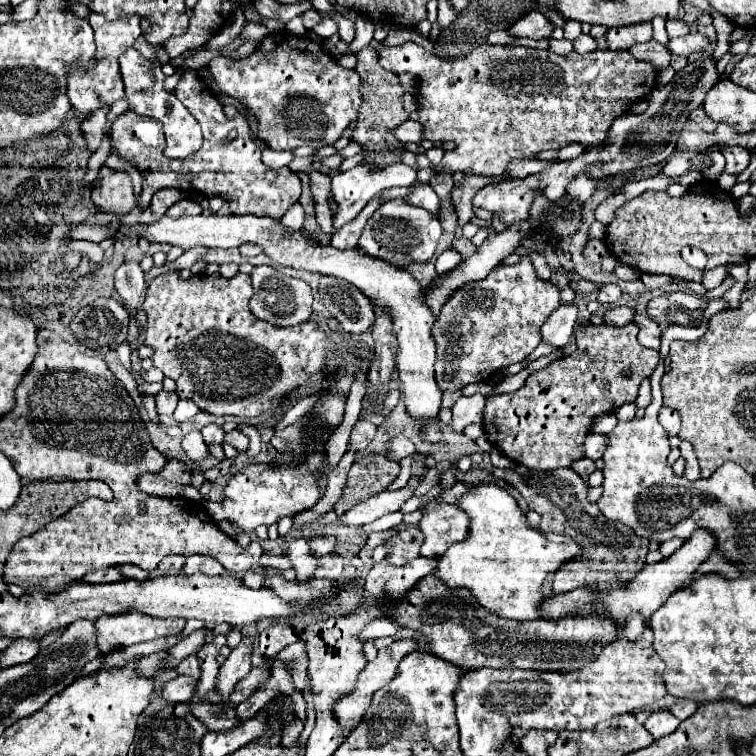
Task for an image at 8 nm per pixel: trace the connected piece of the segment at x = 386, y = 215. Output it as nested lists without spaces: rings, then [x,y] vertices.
[[[405,198],[389,200],[381,204],[373,216],[367,220],[363,234],[359,238],[359,246],[373,254],[379,256],[393,266],[407,266],[411,262],[429,262],[435,254],[437,242],[441,238],[443,230],[439,224],[439,218],[419,206],[411,206]]]

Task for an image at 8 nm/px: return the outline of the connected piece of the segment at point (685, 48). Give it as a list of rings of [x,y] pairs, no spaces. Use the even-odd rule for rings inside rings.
[[[693,32],[693,34],[687,34],[683,38],[671,38],[667,50],[671,54],[679,54],[679,56],[689,56],[691,52],[701,52],[705,50],[707,46],[707,38],[703,38],[699,32]]]

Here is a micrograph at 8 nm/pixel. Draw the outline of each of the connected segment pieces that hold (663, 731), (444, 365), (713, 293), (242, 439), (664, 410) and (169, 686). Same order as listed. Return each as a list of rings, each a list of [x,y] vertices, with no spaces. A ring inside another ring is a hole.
[[[657,709],[645,721],[645,728],[653,734],[655,740],[671,734],[677,730],[677,726],[681,724],[679,718],[675,718],[669,710]]]
[[[529,248],[529,252],[521,256],[521,262],[511,266],[499,266],[485,280],[465,284],[443,304],[441,316],[437,316],[433,326],[433,338],[437,342],[435,376],[443,392],[457,392],[471,382],[491,380],[505,366],[525,360],[541,342],[541,326],[549,318],[549,314],[561,304],[561,298],[559,288],[551,280],[539,280],[531,264],[531,254],[539,254],[539,250]]]
[[[729,276],[719,287],[709,290],[705,295],[706,301],[710,302],[713,298],[721,297],[726,291],[728,291],[733,285],[735,281]]]
[[[233,430],[233,432],[225,434],[225,442],[231,444],[231,446],[235,446],[239,452],[245,452],[247,446],[249,446],[249,436],[243,434],[241,430]]]
[[[661,406],[661,410],[659,410],[659,422],[667,430],[669,436],[675,436],[679,432],[679,428],[681,428],[681,416],[677,414],[677,410],[671,410],[667,406]]]
[[[181,675],[165,684],[161,696],[165,700],[173,700],[173,703],[179,703],[189,700],[193,696],[193,692],[195,692],[195,684],[190,684],[190,678]]]

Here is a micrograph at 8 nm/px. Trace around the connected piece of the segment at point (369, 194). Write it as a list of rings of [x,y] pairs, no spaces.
[[[401,162],[397,164],[389,164],[385,168],[367,168],[367,166],[355,166],[347,172],[337,172],[333,178],[331,178],[331,190],[333,190],[333,196],[335,200],[339,202],[339,212],[335,216],[335,222],[333,222],[333,230],[341,228],[343,224],[347,224],[349,220],[353,220],[363,208],[365,204],[375,196],[379,194],[381,190],[385,188],[395,188],[395,186],[405,186],[409,188],[411,184],[415,184],[417,180],[417,170],[411,168],[411,166],[405,166]]]

